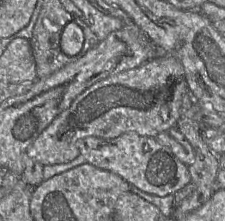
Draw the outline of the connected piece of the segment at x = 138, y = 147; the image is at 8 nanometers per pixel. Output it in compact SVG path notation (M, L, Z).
M126 132L112 139L88 136L77 141L80 155L99 169L120 176L131 186L159 197L173 195L191 182L188 166L154 137Z

